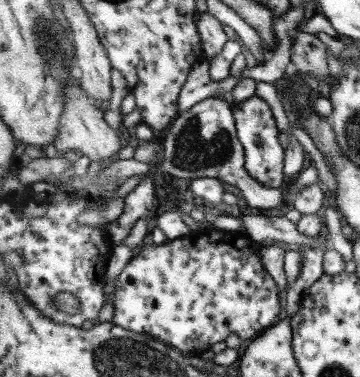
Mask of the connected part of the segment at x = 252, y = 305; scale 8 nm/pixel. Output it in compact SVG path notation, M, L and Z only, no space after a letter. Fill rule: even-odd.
M211 229L202 232L193 232L183 236L182 238L166 241L162 244L149 244L142 246L137 252L131 263L125 267L121 275L114 284L114 320L115 324L125 329L131 329L132 332L146 333L157 339L163 340L164 343L170 343L177 350L187 352L188 355L198 356L199 354L210 350L213 344L217 342L225 342L231 334L235 333L241 341L246 344L250 340L255 340L262 332L273 327L279 322L281 316L281 290L277 286L277 282L273 280L273 276L265 270L261 256L259 256L259 246L261 242L253 241L248 235L244 236L243 232L223 231L222 229Z

